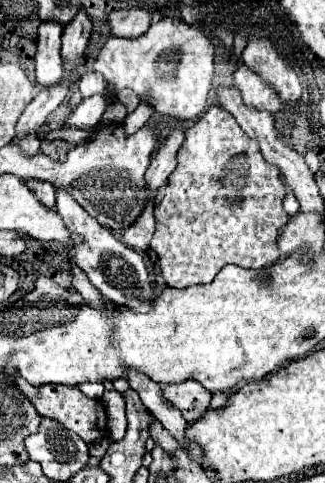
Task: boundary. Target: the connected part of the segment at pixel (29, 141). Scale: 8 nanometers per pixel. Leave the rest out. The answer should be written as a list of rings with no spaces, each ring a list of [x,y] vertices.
[[[32,133],[32,135],[26,135],[26,137],[18,143],[18,147],[22,149],[24,155],[34,157],[34,155],[40,151],[40,139],[38,139],[34,133]]]

